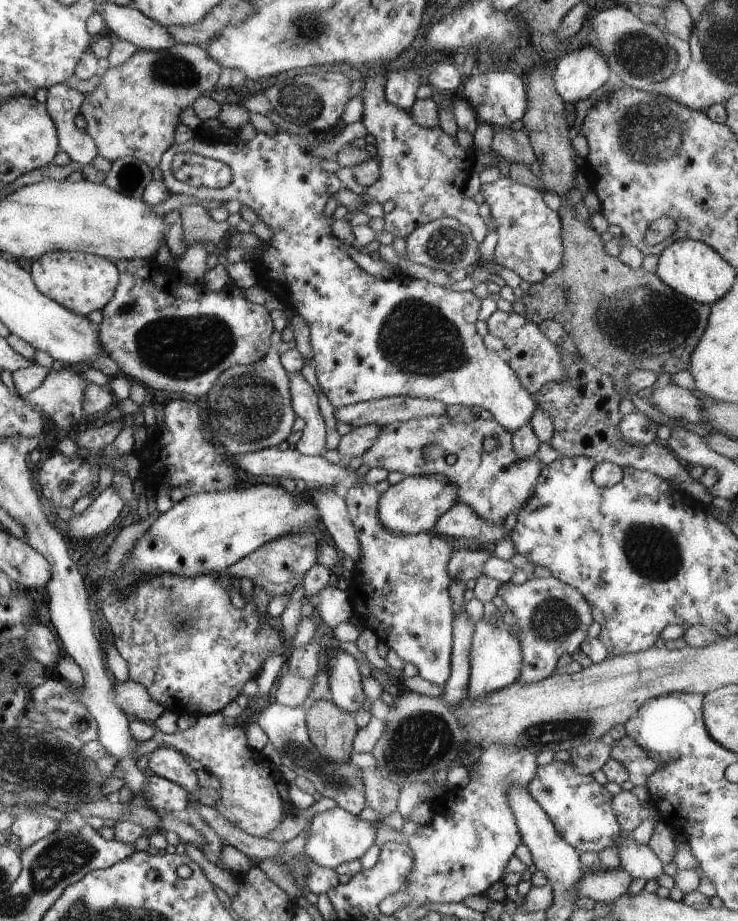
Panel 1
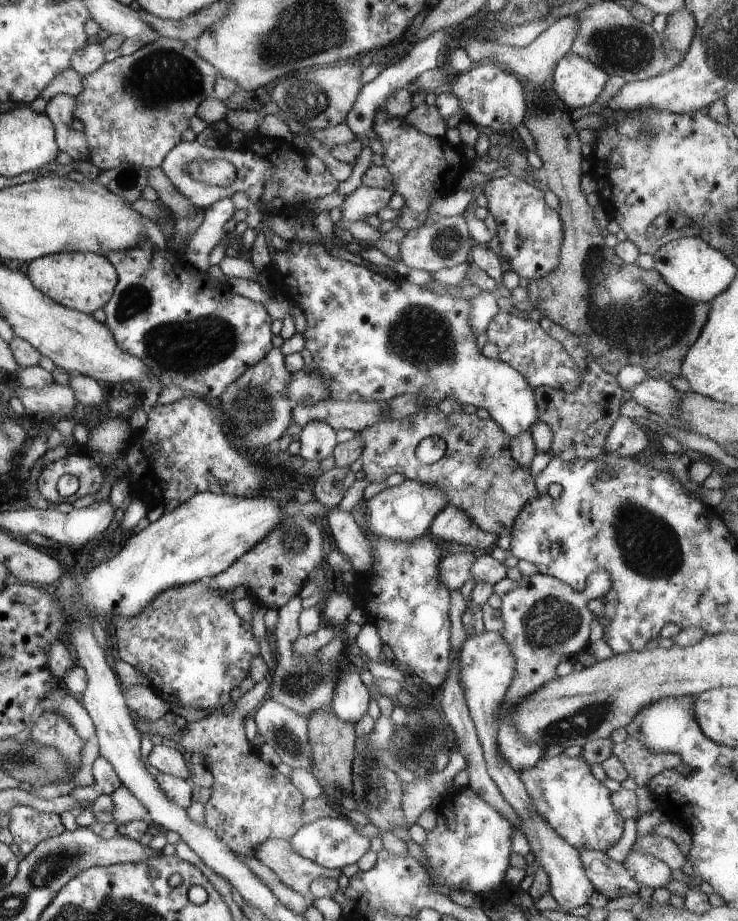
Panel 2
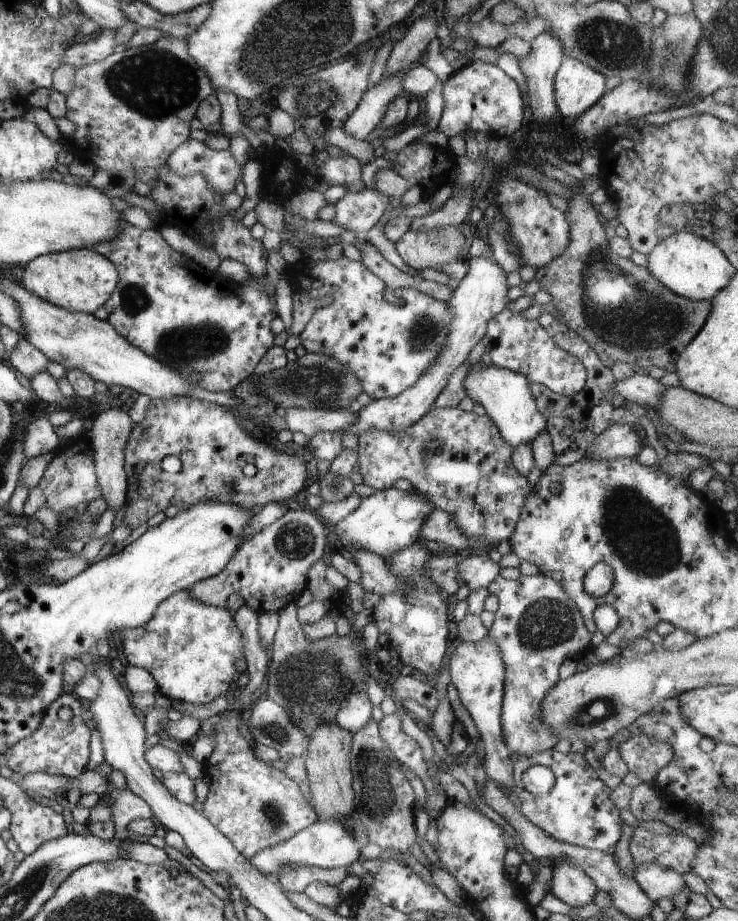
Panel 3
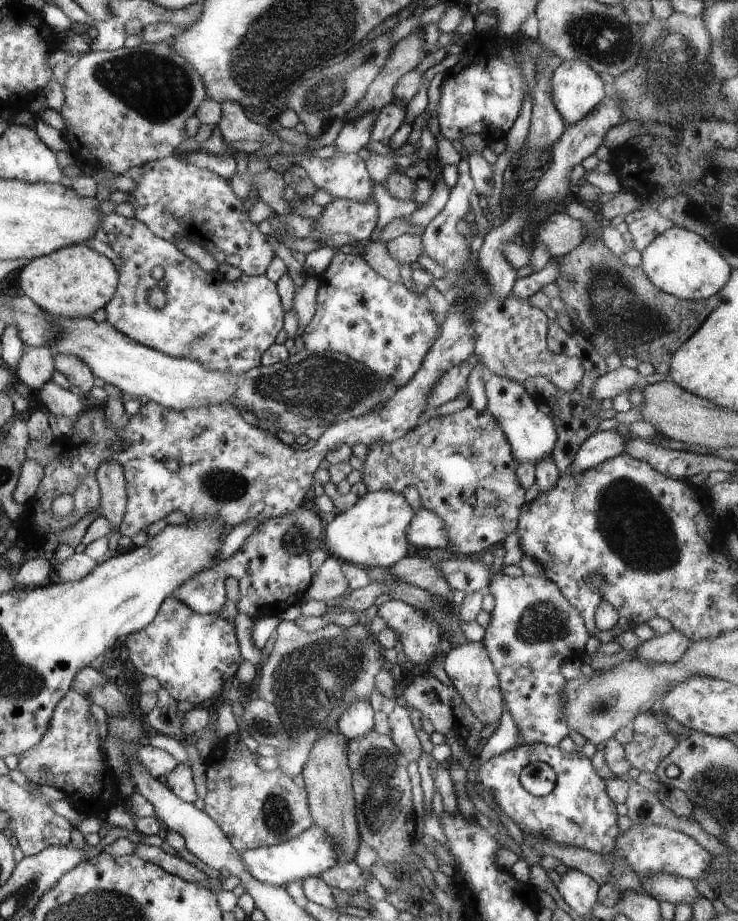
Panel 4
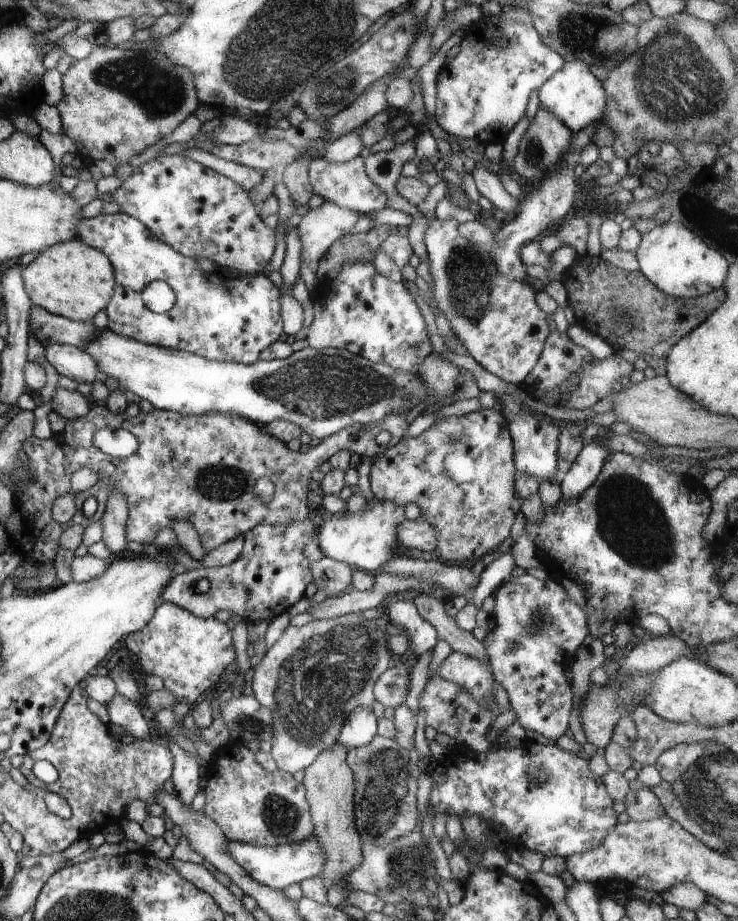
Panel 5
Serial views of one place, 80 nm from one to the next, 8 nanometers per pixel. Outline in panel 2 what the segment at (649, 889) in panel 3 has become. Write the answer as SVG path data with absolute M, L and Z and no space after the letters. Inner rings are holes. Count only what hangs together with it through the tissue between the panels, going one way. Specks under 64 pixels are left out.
M634 849L628 853L622 864L640 886L649 886L656 890L664 887L664 884L672 878L672 870L666 863L655 856Z

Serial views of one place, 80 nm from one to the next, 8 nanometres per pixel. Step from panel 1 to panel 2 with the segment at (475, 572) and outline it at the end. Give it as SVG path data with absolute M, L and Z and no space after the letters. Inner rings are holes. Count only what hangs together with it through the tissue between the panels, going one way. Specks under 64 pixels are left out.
M459 552L446 554L439 562L439 573L442 582L450 589L460 589L471 579L473 562L478 558L478 552Z

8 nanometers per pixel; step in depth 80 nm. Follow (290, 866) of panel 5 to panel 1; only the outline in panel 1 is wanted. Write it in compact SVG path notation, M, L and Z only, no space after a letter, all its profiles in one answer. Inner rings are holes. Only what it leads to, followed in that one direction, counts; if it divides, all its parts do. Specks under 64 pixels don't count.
M336 807L315 814L311 822L301 854L314 865L335 870L340 864L360 860L375 844L377 831L372 823L366 822L358 815L352 815L342 808Z

